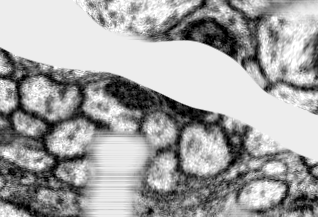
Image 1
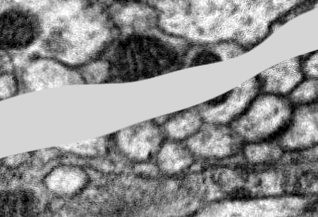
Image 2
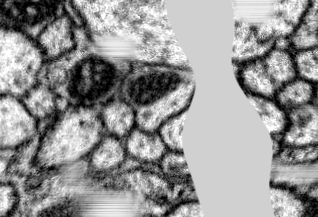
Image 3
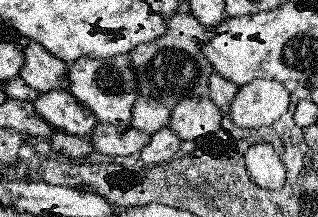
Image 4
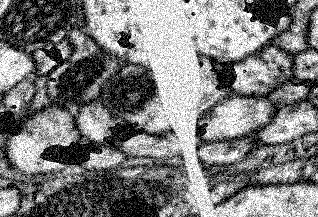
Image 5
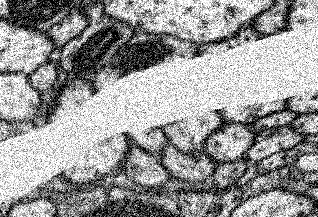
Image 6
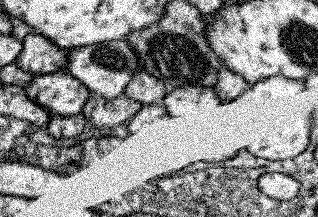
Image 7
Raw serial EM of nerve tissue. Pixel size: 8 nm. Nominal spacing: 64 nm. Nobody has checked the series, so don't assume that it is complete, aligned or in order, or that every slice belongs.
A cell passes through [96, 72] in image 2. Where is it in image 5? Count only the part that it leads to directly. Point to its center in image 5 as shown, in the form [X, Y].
[20, 98]

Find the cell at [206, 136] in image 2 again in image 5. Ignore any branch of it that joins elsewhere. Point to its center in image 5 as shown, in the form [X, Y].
[160, 146]

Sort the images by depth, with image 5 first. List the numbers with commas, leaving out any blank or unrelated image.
5, 6, 3, 1, 7, 4, 2

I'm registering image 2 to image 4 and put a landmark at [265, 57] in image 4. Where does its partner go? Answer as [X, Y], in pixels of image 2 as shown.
[45, 37]

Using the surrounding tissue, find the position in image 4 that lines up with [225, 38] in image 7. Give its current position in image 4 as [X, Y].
[231, 52]

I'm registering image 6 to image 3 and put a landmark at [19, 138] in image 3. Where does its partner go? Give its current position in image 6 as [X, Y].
[34, 112]

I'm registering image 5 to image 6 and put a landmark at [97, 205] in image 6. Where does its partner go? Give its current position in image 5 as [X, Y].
[65, 189]

